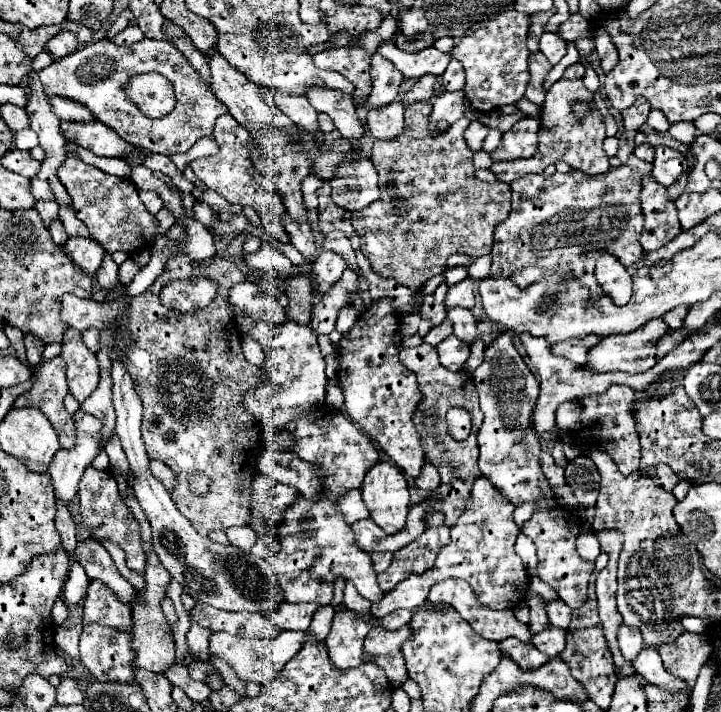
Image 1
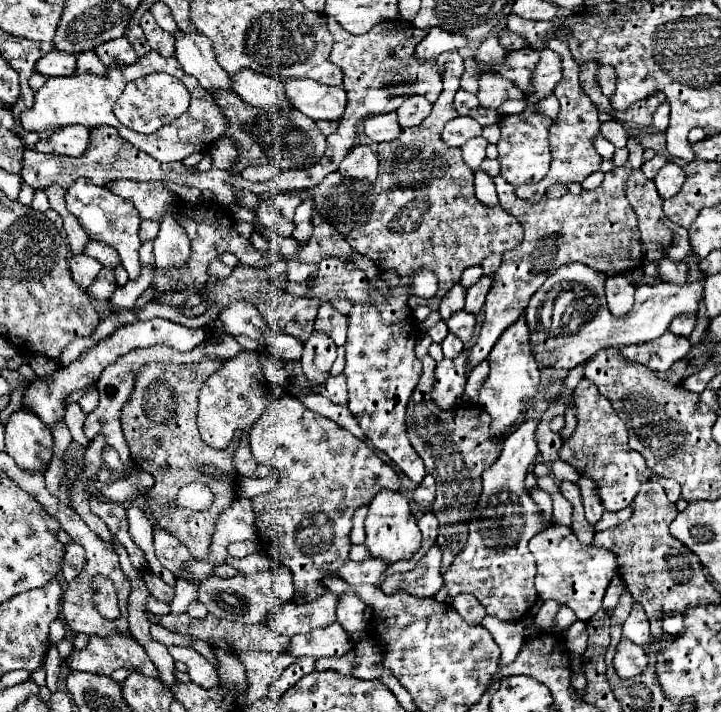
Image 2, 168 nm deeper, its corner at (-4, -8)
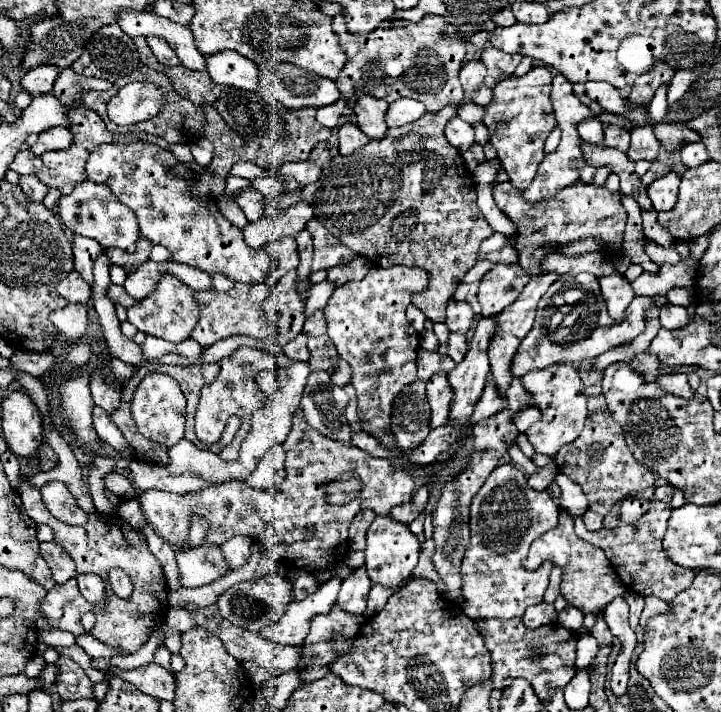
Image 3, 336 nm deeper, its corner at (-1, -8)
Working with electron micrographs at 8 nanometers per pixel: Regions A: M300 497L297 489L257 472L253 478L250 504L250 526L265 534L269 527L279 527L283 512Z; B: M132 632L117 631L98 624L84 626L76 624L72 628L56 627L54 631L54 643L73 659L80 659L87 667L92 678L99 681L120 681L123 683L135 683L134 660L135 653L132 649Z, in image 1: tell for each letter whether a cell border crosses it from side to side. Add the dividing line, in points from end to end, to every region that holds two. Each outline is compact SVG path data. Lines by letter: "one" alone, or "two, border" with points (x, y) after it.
A: one
B: two, border (84, 626), (79, 637), (78, 651), (80, 658)

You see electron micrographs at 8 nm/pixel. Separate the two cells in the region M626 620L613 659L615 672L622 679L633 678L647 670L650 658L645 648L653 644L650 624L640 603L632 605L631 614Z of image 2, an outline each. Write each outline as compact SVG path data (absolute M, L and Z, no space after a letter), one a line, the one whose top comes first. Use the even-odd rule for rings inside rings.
M640 603L632 605L631 614L628 619L623 623L622 638L635 645L641 647L649 647L653 644L653 637L650 632L650 624L647 620L646 614L643 612Z
M621 638L613 659L616 674L622 679L630 679L647 670L650 658L645 648Z

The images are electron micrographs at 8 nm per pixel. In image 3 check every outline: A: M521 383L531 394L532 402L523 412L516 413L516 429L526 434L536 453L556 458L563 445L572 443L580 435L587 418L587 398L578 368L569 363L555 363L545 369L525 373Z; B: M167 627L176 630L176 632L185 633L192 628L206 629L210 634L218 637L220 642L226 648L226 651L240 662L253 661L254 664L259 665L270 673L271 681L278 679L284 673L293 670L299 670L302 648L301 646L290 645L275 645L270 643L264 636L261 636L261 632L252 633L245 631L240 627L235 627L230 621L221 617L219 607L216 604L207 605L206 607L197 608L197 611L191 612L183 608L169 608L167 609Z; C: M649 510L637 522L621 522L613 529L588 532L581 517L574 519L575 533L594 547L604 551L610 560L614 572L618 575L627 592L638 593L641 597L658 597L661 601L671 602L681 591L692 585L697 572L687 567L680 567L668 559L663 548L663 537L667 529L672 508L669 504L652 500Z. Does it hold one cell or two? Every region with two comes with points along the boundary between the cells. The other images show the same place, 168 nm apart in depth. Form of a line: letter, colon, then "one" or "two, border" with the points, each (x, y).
A: two, border (531, 406), (535, 406), (541, 416), (525, 432)
B: one
C: one

